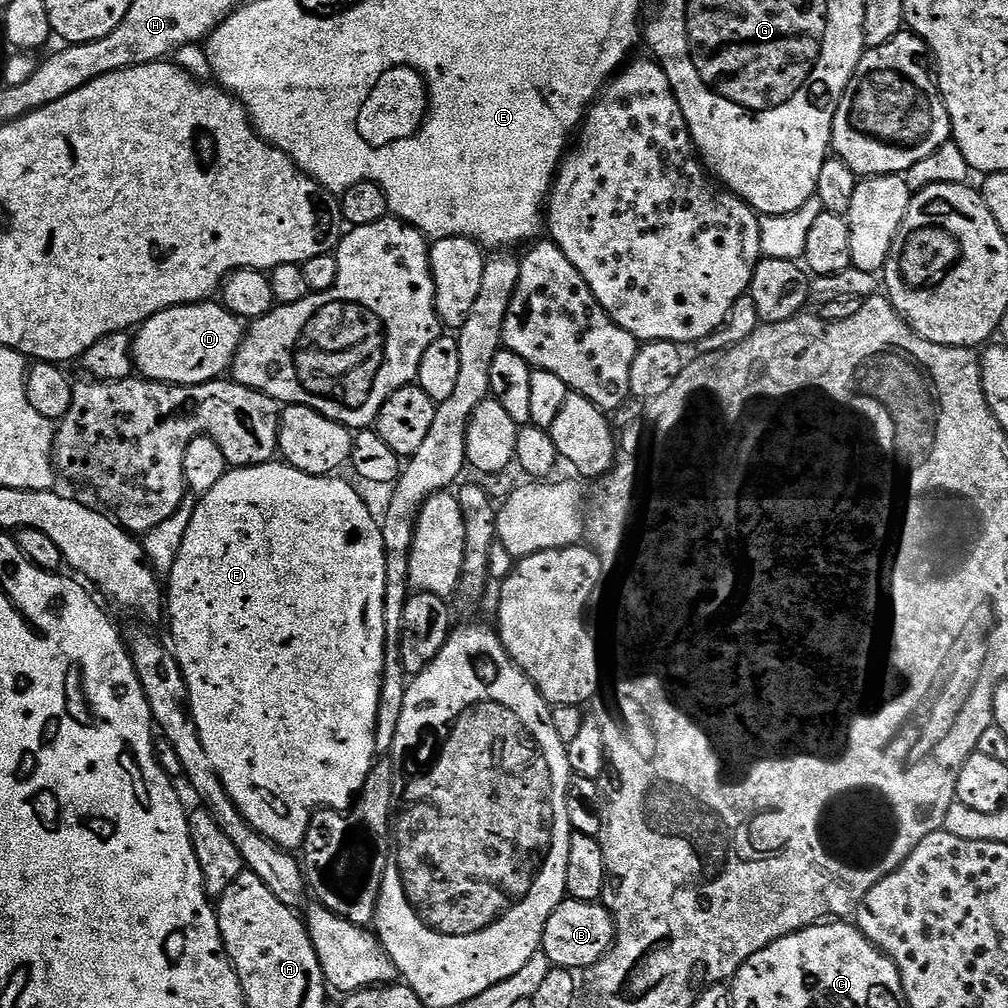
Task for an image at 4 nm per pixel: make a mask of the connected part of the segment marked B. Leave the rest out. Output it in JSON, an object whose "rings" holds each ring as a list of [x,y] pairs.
{"rings":[[[566,898],[556,907],[554,914],[550,914],[546,922],[542,951],[549,965],[569,970],[588,970],[608,953],[615,938],[616,924],[612,921],[611,912],[603,903]]]}

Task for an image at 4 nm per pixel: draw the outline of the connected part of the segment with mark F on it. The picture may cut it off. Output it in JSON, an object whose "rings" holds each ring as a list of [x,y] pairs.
{"rings":[[[283,462],[255,464],[249,468],[232,468],[222,478],[222,482],[217,482],[209,492],[203,493],[195,501],[193,517],[186,528],[185,538],[182,539],[182,546],[178,550],[177,561],[174,562],[172,572],[166,576],[166,620],[168,616],[168,624],[172,627],[170,647],[176,660],[180,663],[180,674],[188,687],[188,701],[192,707],[192,720],[198,726],[198,734],[202,738],[202,747],[206,749],[206,755],[210,757],[210,763],[213,764],[214,770],[218,770],[218,778],[222,778],[222,786],[226,786],[226,790],[230,794],[234,806],[238,806],[242,818],[246,818],[246,822],[250,822],[250,826],[254,826],[254,830],[258,830],[267,840],[274,842],[280,848],[289,850],[296,850],[300,843],[303,845],[309,839],[308,827],[312,824],[312,811],[315,808],[337,808],[340,814],[347,813],[348,809],[356,803],[356,797],[363,790],[366,778],[370,774],[373,763],[378,756],[375,748],[375,730],[376,719],[378,718],[378,698],[380,697],[382,674],[384,673],[384,643],[386,642],[386,618],[384,617],[384,603],[386,602],[386,550],[382,542],[381,521],[377,517],[376,520],[372,517],[372,512],[368,509],[367,502],[346,481],[339,480],[340,478],[336,474],[311,476]]]}

